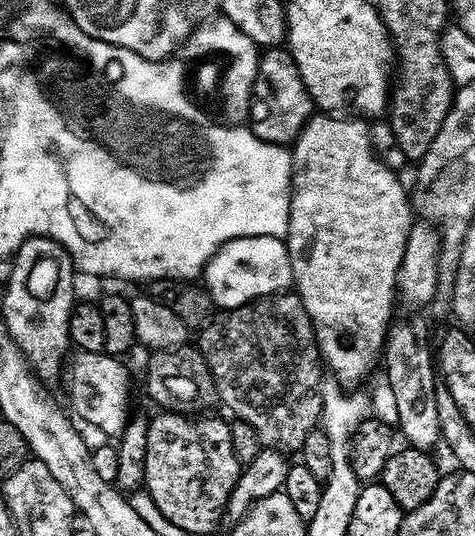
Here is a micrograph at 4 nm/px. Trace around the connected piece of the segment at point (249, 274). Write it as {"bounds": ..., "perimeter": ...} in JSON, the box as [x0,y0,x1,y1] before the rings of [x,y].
{"bounds":[203,236,293,310],"perimeter":[[[242,236],[224,242],[204,265],[203,285],[217,307],[233,310],[270,294],[283,294],[293,285],[285,239],[274,236]]]}

